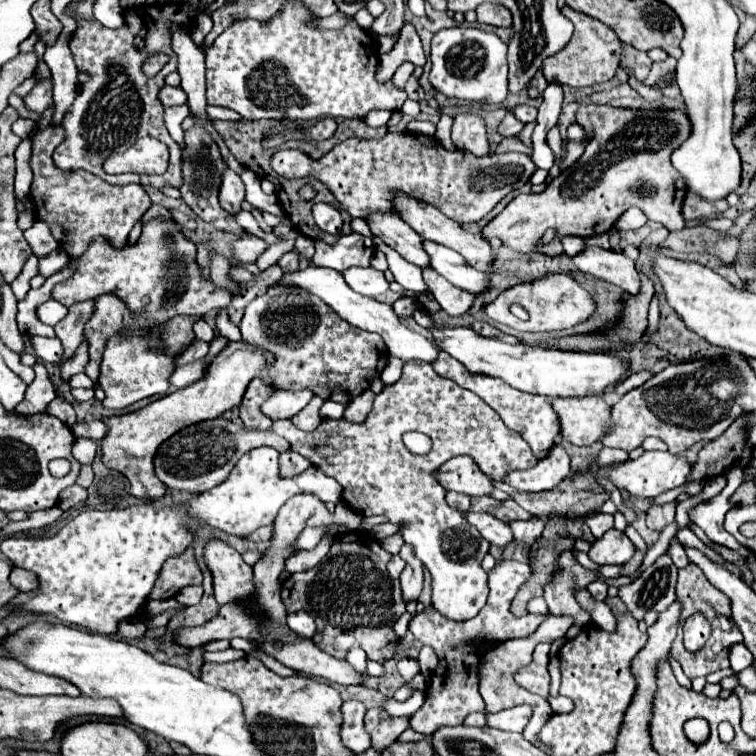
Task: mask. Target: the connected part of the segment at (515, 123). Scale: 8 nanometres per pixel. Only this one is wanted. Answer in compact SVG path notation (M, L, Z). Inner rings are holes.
M506 113L506 117L504 117L502 123L498 125L498 133L500 133L502 137L516 137L516 135L522 131L522 127L524 127L522 121L518 121L512 113Z

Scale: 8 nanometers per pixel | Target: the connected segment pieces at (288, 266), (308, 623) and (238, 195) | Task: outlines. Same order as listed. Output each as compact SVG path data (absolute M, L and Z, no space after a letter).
M290 251L290 253L282 255L282 259L278 261L278 265L282 267L284 273L294 273L294 271L298 271L298 253L296 253L296 251Z
M296 611L296 613L288 613L286 615L286 623L290 629L294 629L298 635L302 637L312 637L316 631L314 619L306 613L306 611Z
M226 171L222 177L222 189L220 189L220 201L222 209L228 211L228 215L238 215L242 211L242 203L246 201L246 191L242 179L234 171Z

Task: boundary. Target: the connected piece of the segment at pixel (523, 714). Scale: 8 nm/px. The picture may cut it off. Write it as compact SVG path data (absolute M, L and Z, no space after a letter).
M518 705L512 709L504 709L500 713L487 713L487 725L503 731L522 733L532 717L530 705Z

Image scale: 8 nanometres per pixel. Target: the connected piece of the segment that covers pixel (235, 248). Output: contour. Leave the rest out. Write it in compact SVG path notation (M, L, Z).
M242 235L238 241L232 243L232 255L234 255L234 263L232 265L250 265L256 263L256 259L268 249L268 243L256 235Z

